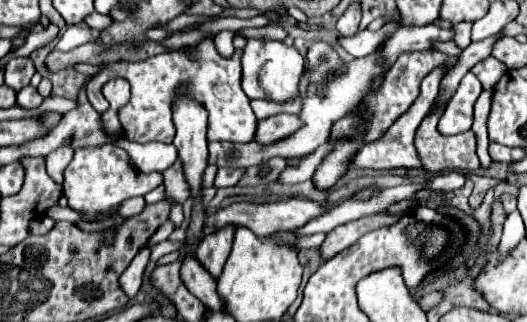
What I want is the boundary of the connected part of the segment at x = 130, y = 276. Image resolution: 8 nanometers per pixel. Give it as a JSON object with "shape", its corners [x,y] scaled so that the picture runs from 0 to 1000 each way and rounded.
{"shape":[[[271,770],[271,776],[256,795],[256,807],[249,807],[245,832],[241,832],[241,839],[233,845],[233,857],[226,863],[226,882],[230,882],[233,907],[241,907],[245,925],[252,925],[252,919],[264,907],[268,876],[271,876],[271,839],[275,839],[279,814],[283,814],[283,770]]]}

